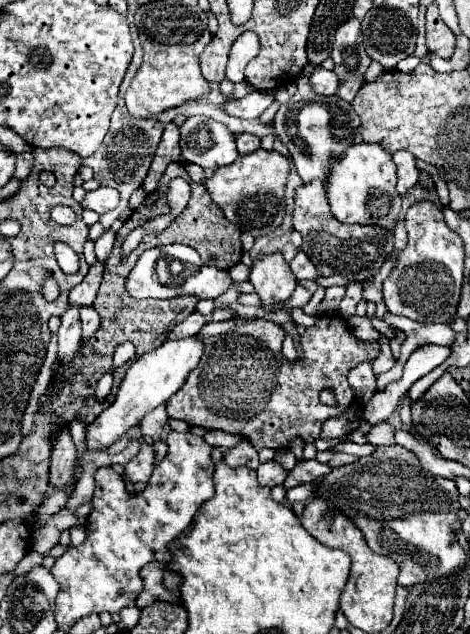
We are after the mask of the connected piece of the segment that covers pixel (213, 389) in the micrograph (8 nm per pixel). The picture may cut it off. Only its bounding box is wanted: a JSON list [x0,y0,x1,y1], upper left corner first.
[166,314,380,450]

